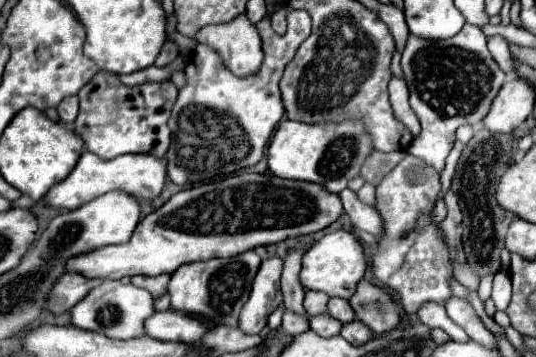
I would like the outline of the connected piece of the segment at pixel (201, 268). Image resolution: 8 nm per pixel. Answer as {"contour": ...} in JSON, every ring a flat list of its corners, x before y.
{"contour":[[244,251,236,257,228,259,208,259,200,263,186,263,172,273,172,281,168,285,168,293,172,297,172,309,184,313,196,313,210,319,214,325,232,325,236,327,240,309,248,301,252,279,260,267,260,255,252,251]]}

